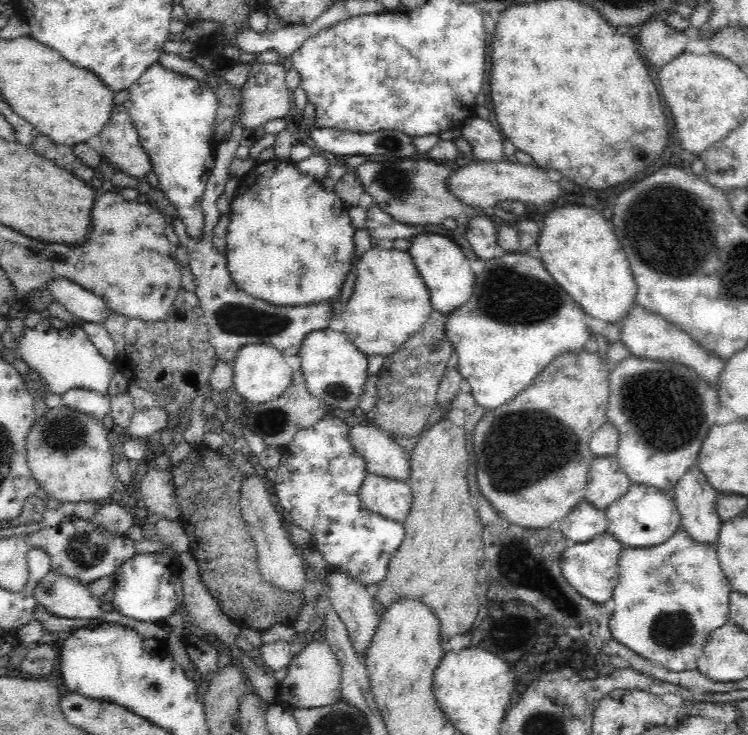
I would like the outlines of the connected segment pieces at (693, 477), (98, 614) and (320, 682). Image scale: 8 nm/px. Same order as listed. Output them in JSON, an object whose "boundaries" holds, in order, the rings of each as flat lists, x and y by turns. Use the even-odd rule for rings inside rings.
{"boundaries":[[[698,461,678,479,672,491,682,528,698,543,714,542,723,523,716,513,718,492,707,481]],[[50,571,35,590,40,606,52,614,68,619,100,618,107,623,117,623,130,628,134,618,128,618,115,610,105,612,100,609,97,598,90,592,89,585,56,571]],[[315,638,306,639,306,646,297,656,290,658,288,675,280,682,277,697,280,702,284,702,284,707,289,710,321,708,330,704,335,704,341,700,341,668,336,655,332,652,329,644,325,640,317,641]]]}

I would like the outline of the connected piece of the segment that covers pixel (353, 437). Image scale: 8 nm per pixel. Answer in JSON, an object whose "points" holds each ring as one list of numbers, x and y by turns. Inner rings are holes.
{"points":[[368,421,350,429,350,443,365,461,369,474,409,484,409,455,387,432]]}

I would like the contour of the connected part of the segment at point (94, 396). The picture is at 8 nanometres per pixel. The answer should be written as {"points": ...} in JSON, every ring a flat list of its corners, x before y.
{"points":[[68,388,62,395,62,403,96,419,104,419,111,411,110,401,100,393,85,388]]}

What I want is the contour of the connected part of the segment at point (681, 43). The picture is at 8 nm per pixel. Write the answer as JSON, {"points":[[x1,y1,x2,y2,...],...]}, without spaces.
{"points":[[661,17,642,25,637,42,642,46,642,56,659,71,684,52,688,36,668,27]]}

